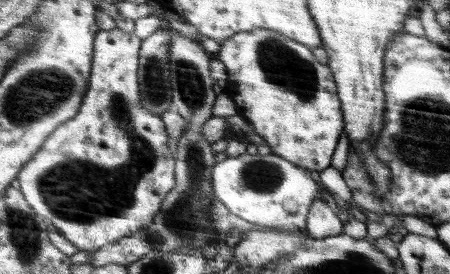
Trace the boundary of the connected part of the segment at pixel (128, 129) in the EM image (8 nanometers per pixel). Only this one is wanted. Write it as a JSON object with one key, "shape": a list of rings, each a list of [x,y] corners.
{"shape":[[[118,28],[100,30],[96,34],[94,61],[79,113],[59,125],[19,171],[20,191],[24,192],[32,209],[84,252],[94,253],[123,238],[137,237],[140,230],[152,223],[164,198],[175,186],[175,160],[168,147],[165,123],[161,116],[140,105],[137,71],[141,44],[136,34],[124,33]]]}

